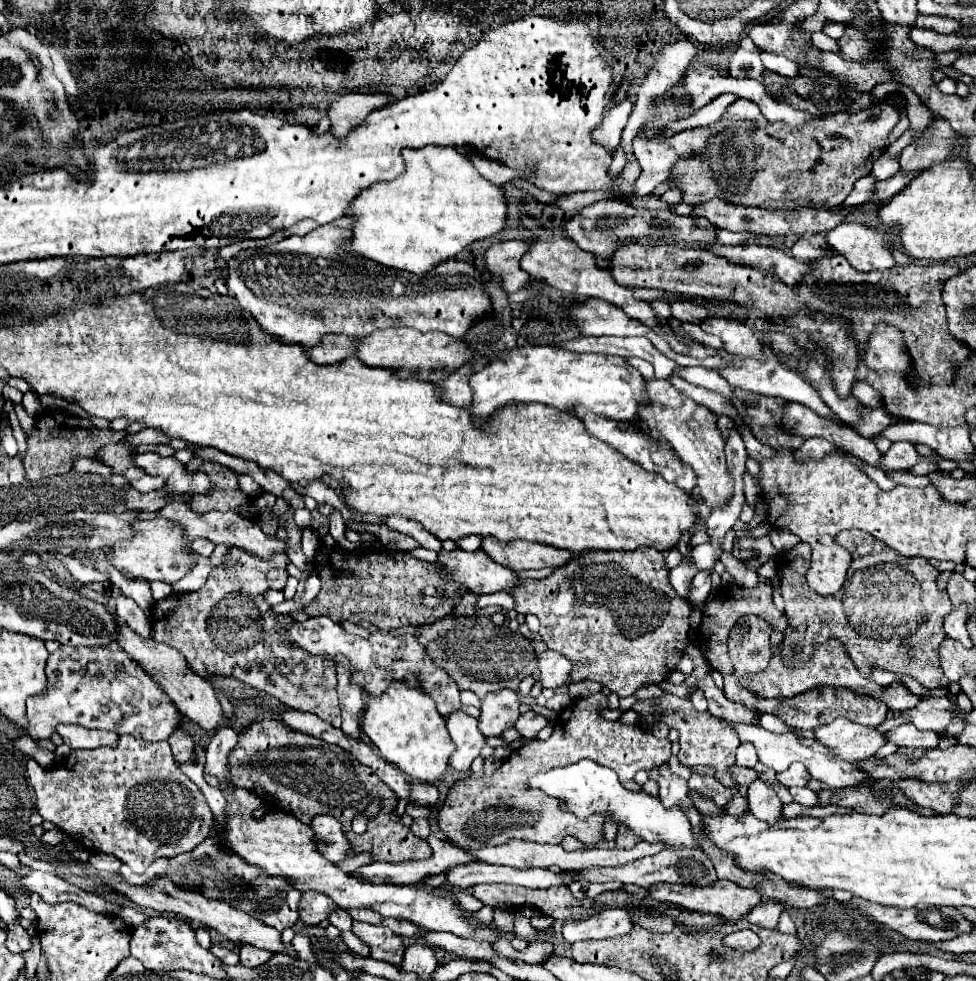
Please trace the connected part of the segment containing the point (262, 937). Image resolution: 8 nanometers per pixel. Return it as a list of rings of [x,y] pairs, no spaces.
[[[158,878],[158,880],[154,880],[152,884],[146,884],[146,886],[130,886],[126,880],[116,882],[116,884],[108,882],[108,886],[112,890],[116,890],[118,894],[124,894],[126,898],[130,898],[134,904],[138,904],[142,908],[176,914],[178,918],[206,924],[206,926],[218,930],[220,934],[224,934],[230,940],[236,940],[236,942],[242,942],[242,944],[250,944],[250,946],[256,946],[256,948],[264,948],[264,950],[270,950],[270,952],[284,952],[284,954],[290,954],[292,958],[298,958],[294,946],[292,944],[284,944],[278,930],[266,926],[264,922],[258,922],[258,918],[254,918],[254,916],[250,916],[250,914],[246,914],[242,910],[236,910],[236,908],[232,908],[232,906],[228,906],[224,902],[210,900],[210,898],[198,894],[198,892],[180,890],[166,878]]]

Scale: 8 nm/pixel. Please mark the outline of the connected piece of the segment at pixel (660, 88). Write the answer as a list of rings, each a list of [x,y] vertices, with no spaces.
[[[680,38],[680,40],[674,40],[670,44],[664,44],[664,48],[658,52],[658,56],[654,56],[654,62],[652,62],[652,68],[648,70],[646,74],[646,80],[642,86],[633,85],[628,88],[628,93],[630,95],[636,95],[636,101],[634,103],[633,110],[629,116],[626,128],[622,132],[621,136],[621,146],[627,154],[627,163],[625,168],[618,176],[616,184],[621,184],[623,182],[634,182],[641,173],[641,167],[639,163],[634,159],[634,153],[632,150],[632,140],[637,135],[639,130],[645,126],[647,120],[653,116],[655,113],[655,107],[652,102],[656,98],[662,98],[662,95],[666,95],[667,92],[672,90],[674,84],[678,84],[678,80],[684,76],[686,68],[690,66],[692,58],[696,56],[698,52],[698,46],[694,42],[690,42],[688,38]]]

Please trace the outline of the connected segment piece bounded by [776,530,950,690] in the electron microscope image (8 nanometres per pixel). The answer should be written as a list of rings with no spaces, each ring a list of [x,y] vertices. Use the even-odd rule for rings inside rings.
[[[844,530],[838,534],[838,542],[852,554],[852,566],[846,574],[844,588],[832,596],[820,596],[808,588],[808,544],[800,542],[790,552],[776,558],[776,566],[782,572],[786,618],[792,626],[792,632],[786,630],[784,642],[788,646],[802,646],[808,656],[816,644],[838,638],[866,679],[875,667],[896,672],[898,682],[910,674],[928,690],[948,688],[948,678],[942,674],[942,666],[938,666],[938,646],[942,638],[946,638],[944,616],[950,612],[946,590],[936,586],[940,572],[924,558],[906,558],[890,550],[890,546],[864,530]],[[846,596],[850,598],[850,612],[846,610]]]

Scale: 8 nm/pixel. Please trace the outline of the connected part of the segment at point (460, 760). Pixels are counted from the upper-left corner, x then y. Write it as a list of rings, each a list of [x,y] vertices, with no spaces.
[[[456,712],[450,718],[446,718],[448,732],[456,744],[456,752],[450,758],[450,766],[456,772],[468,772],[474,758],[480,756],[480,750],[486,746],[486,736],[478,730],[476,718]]]

